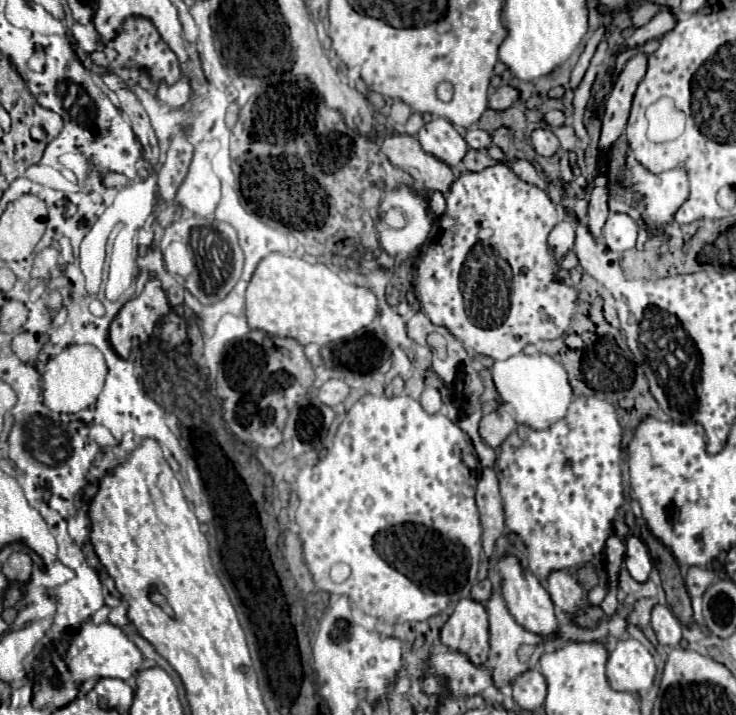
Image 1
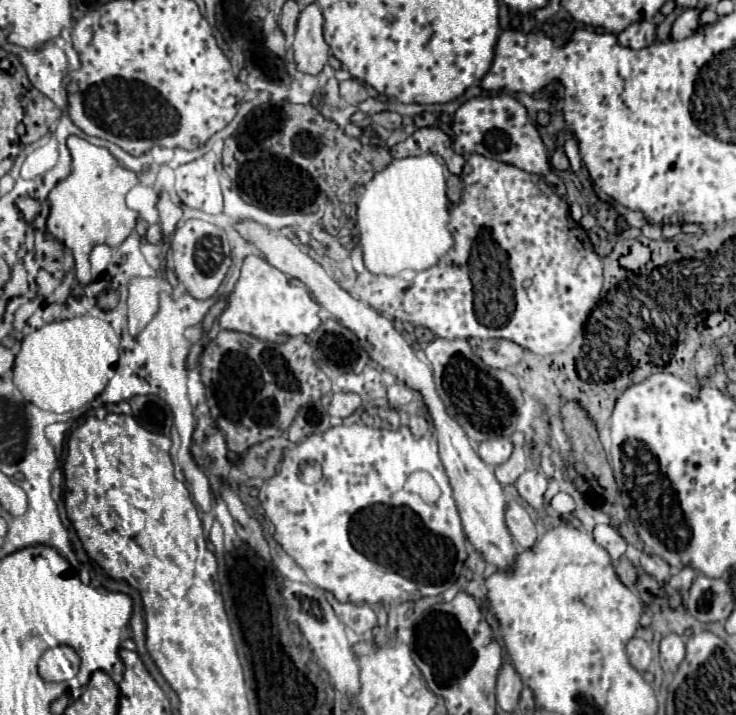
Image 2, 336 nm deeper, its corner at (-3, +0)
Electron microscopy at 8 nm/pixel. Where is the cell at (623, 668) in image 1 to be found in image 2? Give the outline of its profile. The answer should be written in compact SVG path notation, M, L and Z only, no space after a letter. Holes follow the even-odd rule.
M632 637L626 649L628 649L628 659L630 659L632 667L638 673L644 673L648 669L648 665L650 665L650 659L652 659L652 651L650 651L648 643L644 639Z

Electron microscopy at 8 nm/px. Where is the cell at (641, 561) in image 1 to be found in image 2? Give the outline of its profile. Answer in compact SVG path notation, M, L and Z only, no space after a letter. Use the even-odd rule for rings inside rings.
M596 525L594 539L598 545L602 545L608 551L612 559L620 559L626 553L626 541L612 525Z

